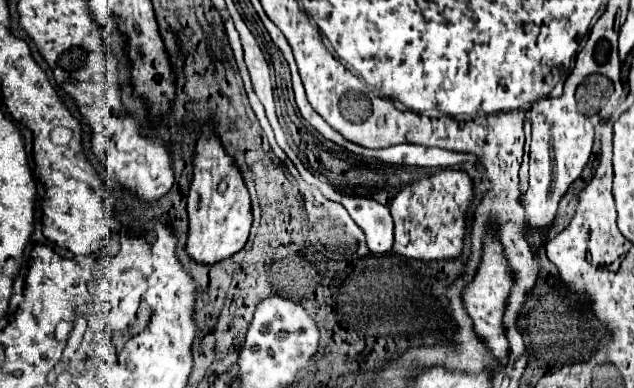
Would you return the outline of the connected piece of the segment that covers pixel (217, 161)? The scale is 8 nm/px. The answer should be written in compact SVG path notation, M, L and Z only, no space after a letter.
M210 124L204 126L204 132L198 138L196 146L194 180L188 194L188 222L186 252L192 260L206 266L212 266L236 254L246 244L252 226L248 188L244 186L234 160L224 152L222 142L216 138Z

